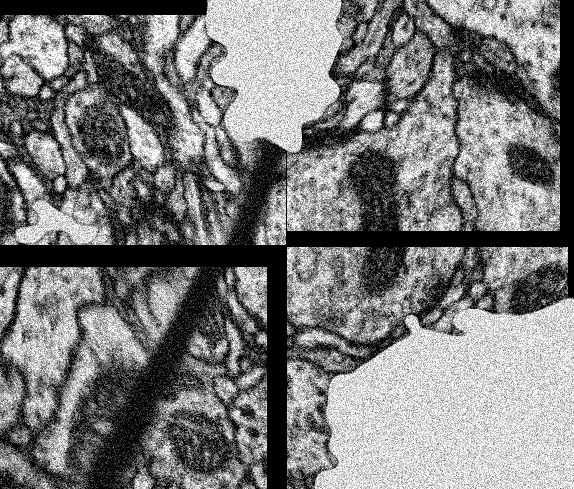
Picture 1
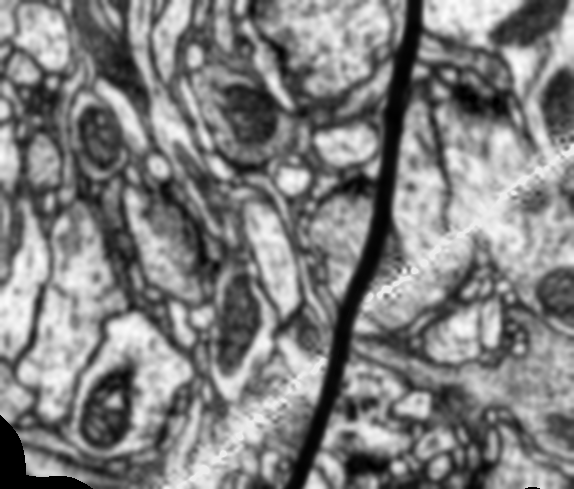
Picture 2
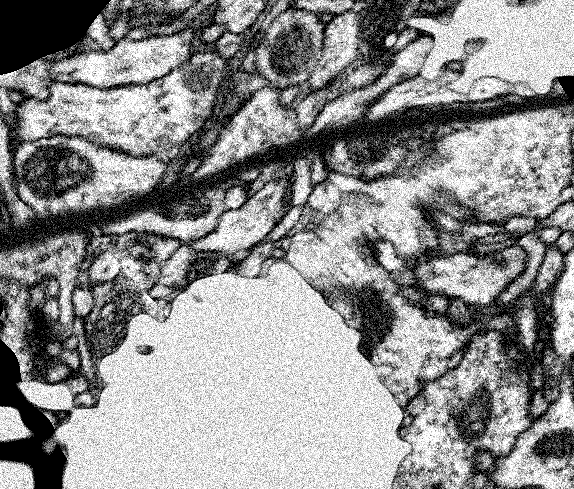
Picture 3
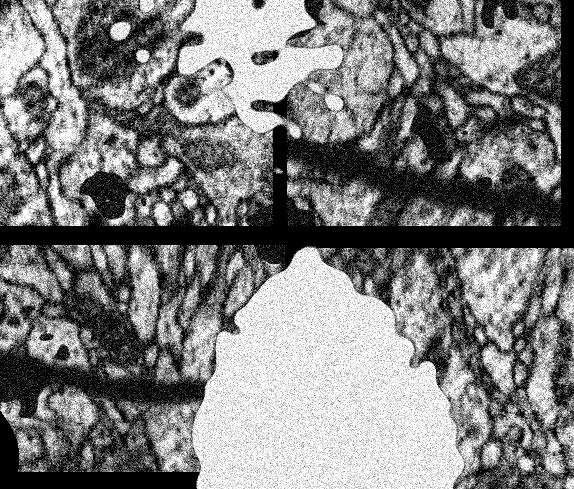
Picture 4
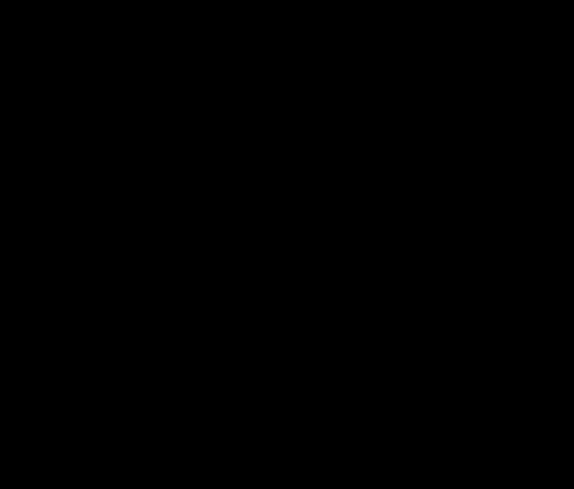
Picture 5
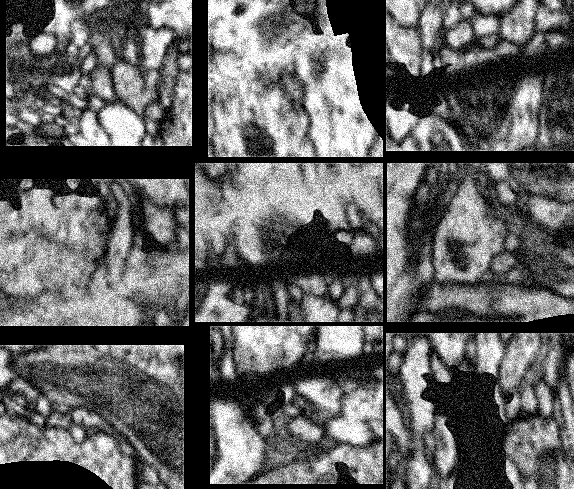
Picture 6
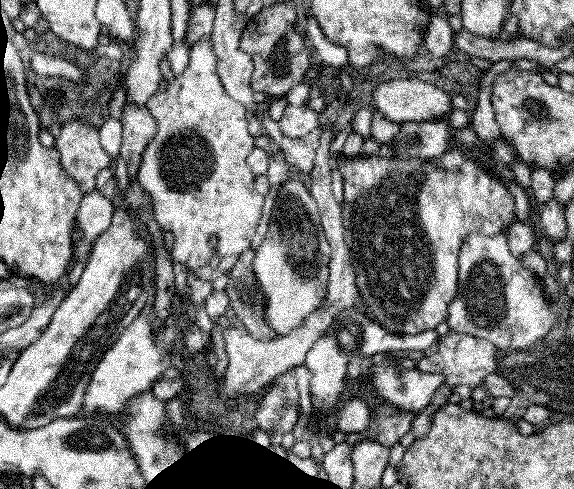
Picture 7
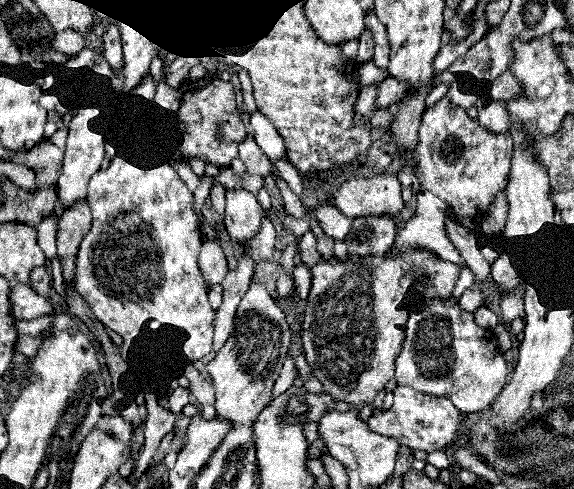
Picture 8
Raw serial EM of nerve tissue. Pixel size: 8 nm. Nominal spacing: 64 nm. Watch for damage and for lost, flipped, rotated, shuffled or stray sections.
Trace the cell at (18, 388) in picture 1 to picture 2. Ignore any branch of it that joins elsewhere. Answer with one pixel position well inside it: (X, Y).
(2, 398)

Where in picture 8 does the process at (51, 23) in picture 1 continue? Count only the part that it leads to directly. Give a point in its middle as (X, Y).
(13, 99)

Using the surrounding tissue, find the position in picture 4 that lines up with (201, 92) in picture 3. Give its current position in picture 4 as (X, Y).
(419, 260)

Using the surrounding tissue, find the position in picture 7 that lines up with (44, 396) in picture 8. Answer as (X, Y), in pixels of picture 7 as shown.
(85, 304)

